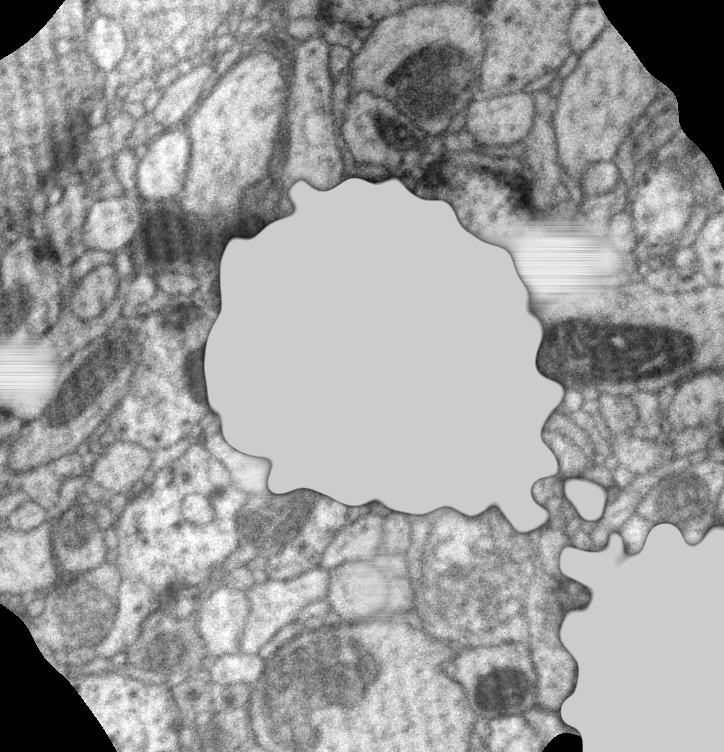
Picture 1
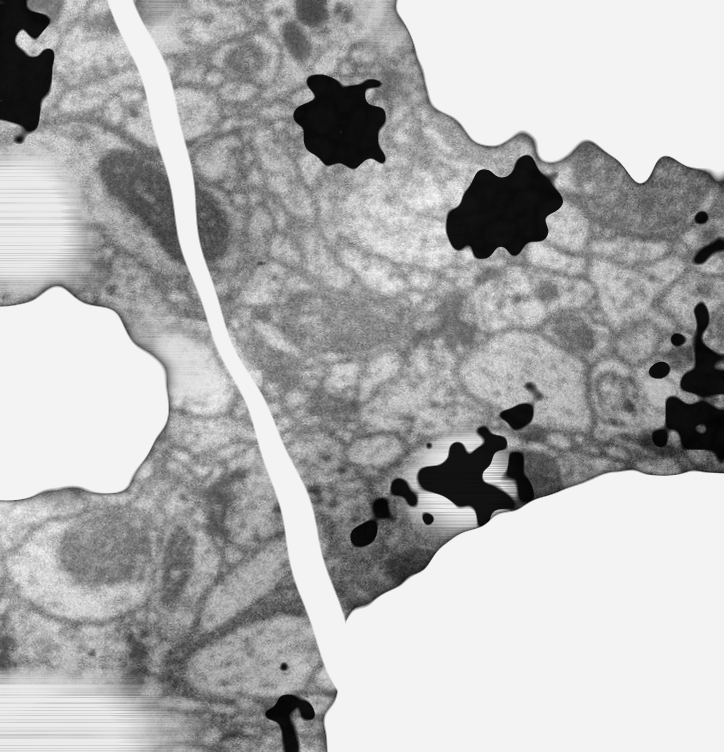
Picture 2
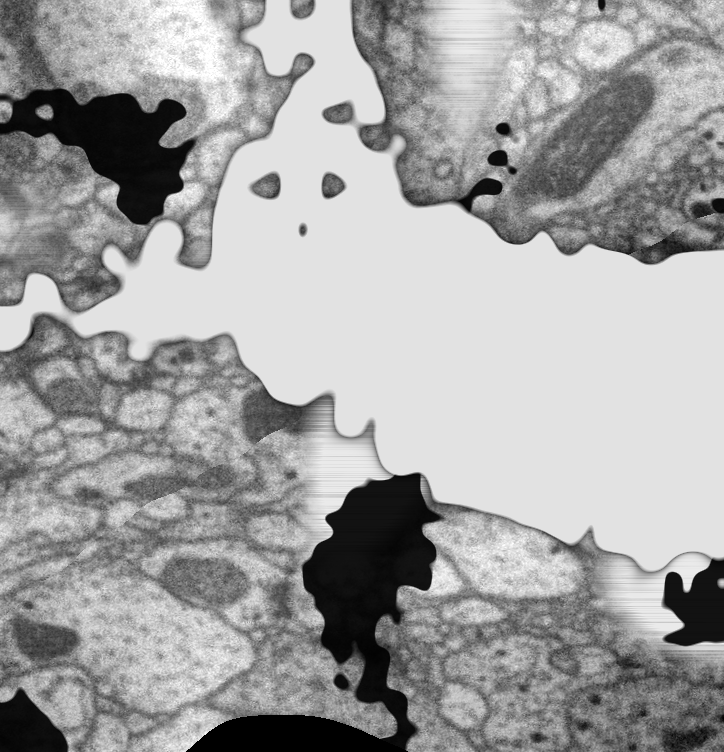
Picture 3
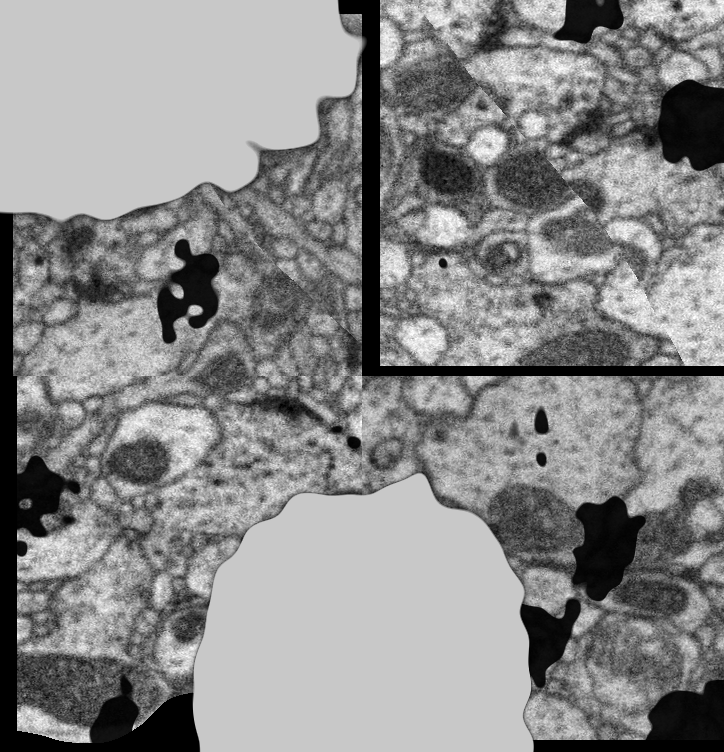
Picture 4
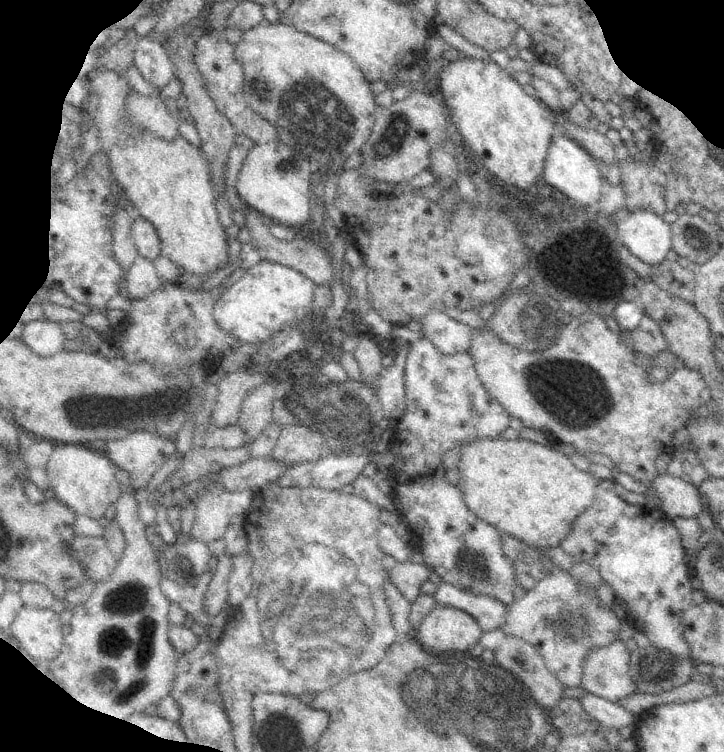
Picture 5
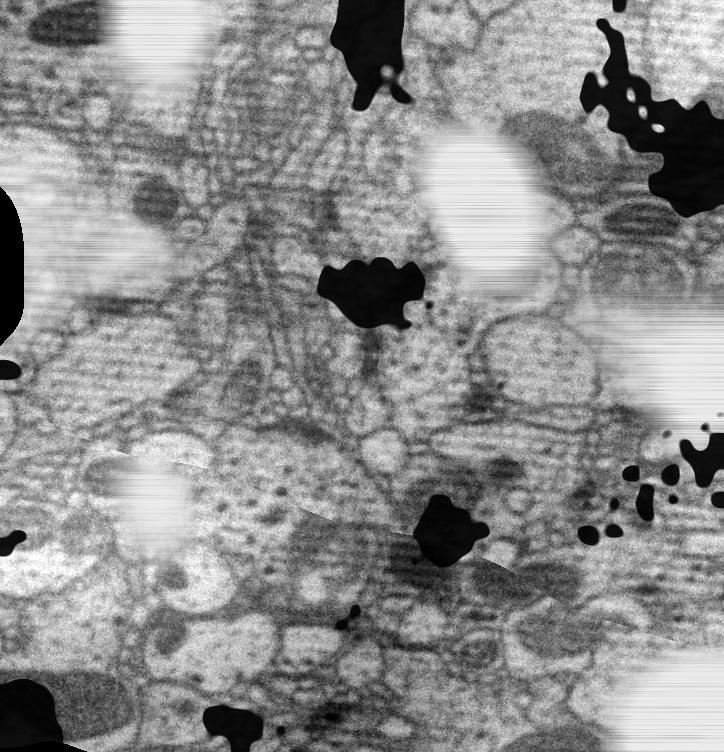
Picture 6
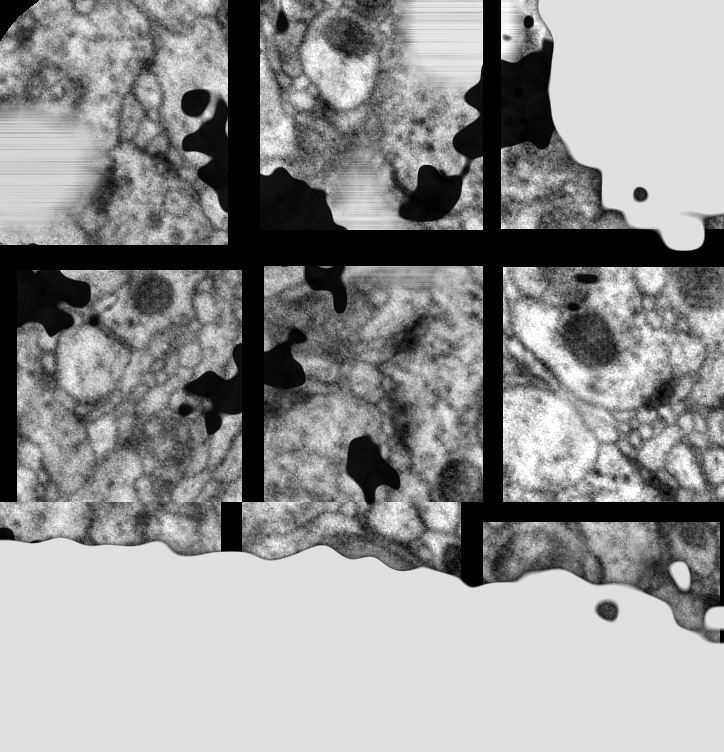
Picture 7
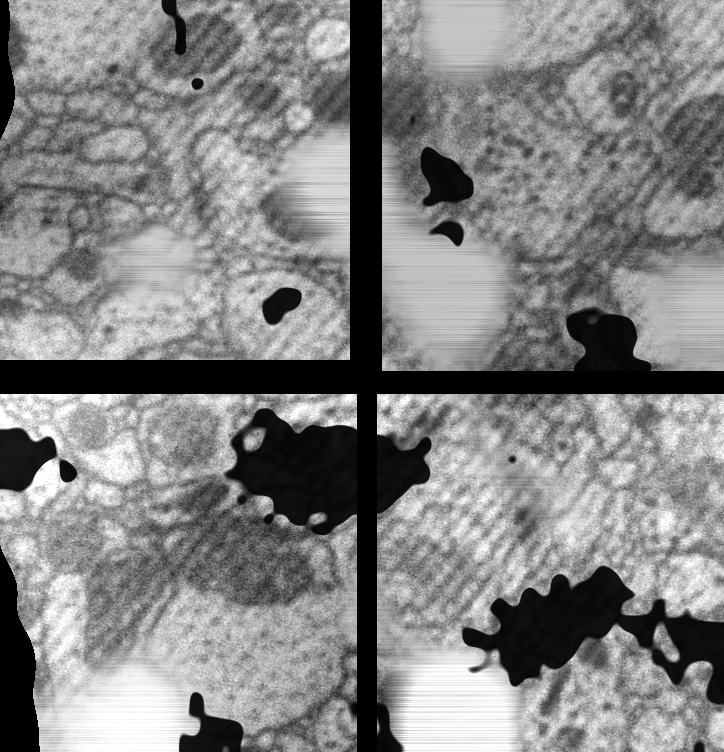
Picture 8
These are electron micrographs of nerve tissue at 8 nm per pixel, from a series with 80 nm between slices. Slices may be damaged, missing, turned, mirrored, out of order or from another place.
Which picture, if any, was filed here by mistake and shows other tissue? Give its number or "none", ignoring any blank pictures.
none

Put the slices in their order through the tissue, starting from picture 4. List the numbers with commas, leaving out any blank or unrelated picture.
4, 6, 7, 8, 5, 2, 3, 1

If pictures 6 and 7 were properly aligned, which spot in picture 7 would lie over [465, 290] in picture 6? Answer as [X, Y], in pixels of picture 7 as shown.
[442, 443]

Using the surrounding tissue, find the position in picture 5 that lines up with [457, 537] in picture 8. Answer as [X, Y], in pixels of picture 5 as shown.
[309, 571]

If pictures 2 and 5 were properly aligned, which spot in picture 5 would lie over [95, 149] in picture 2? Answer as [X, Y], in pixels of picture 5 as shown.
[48, 413]

